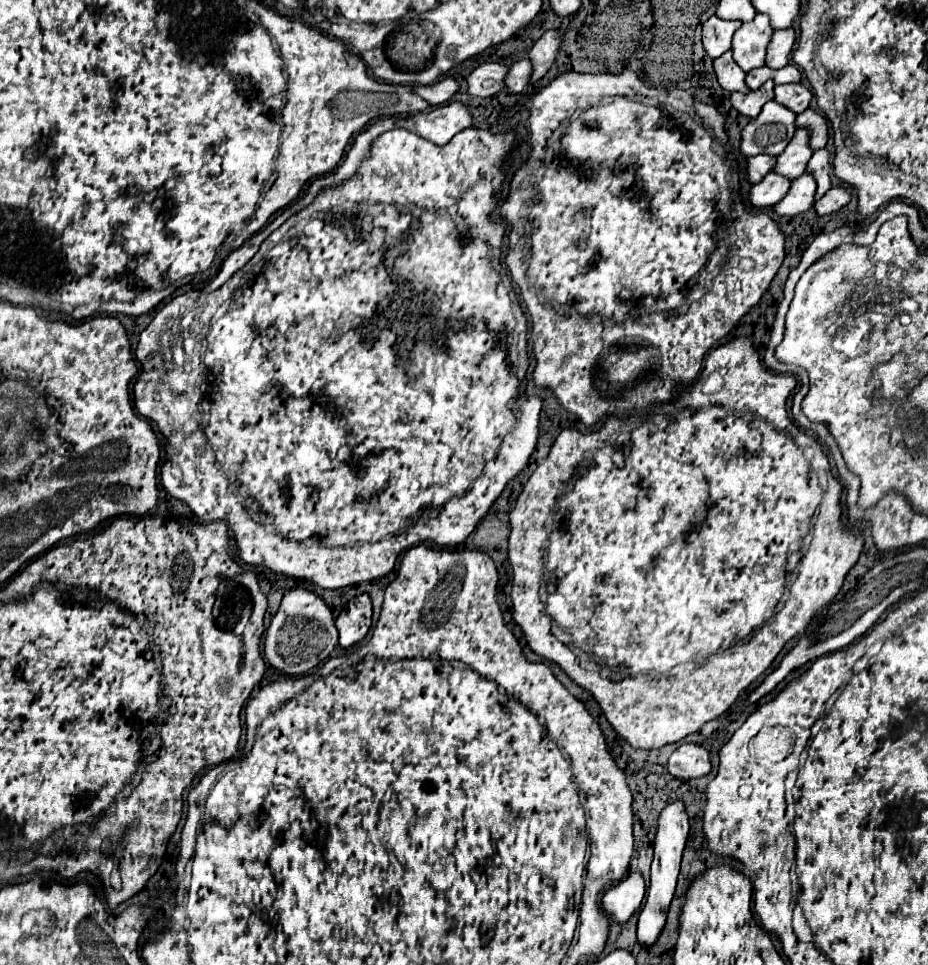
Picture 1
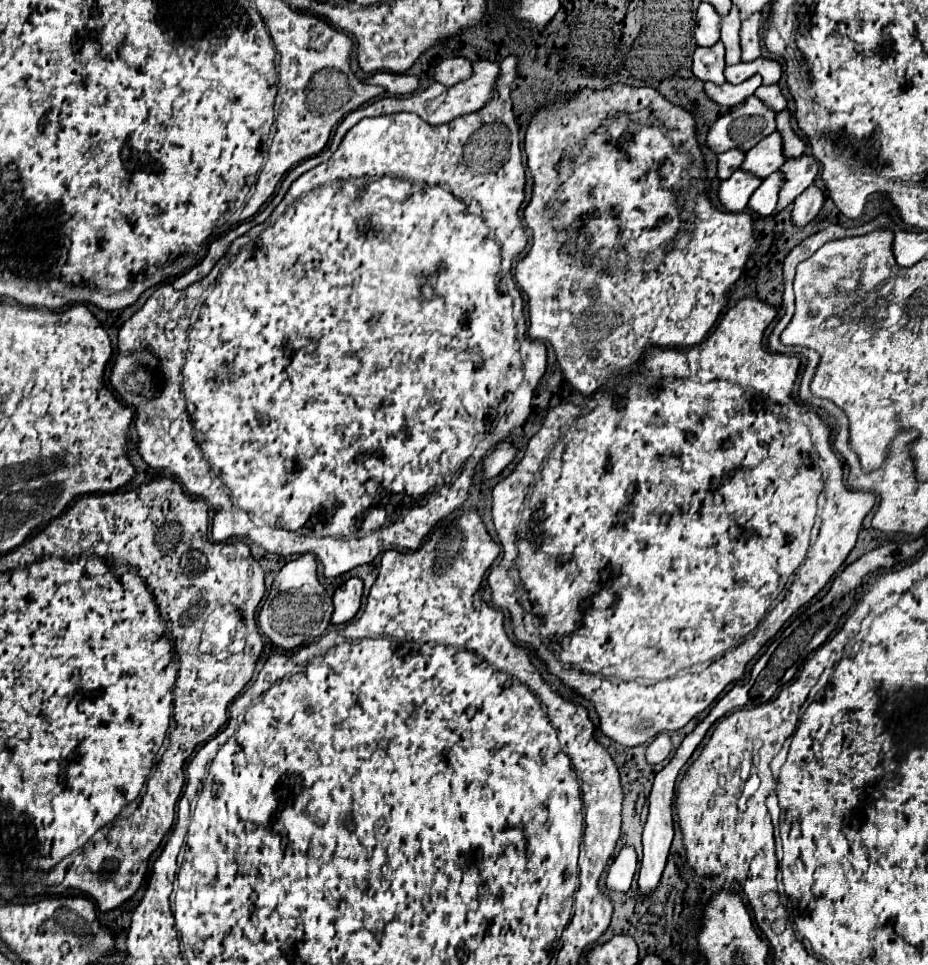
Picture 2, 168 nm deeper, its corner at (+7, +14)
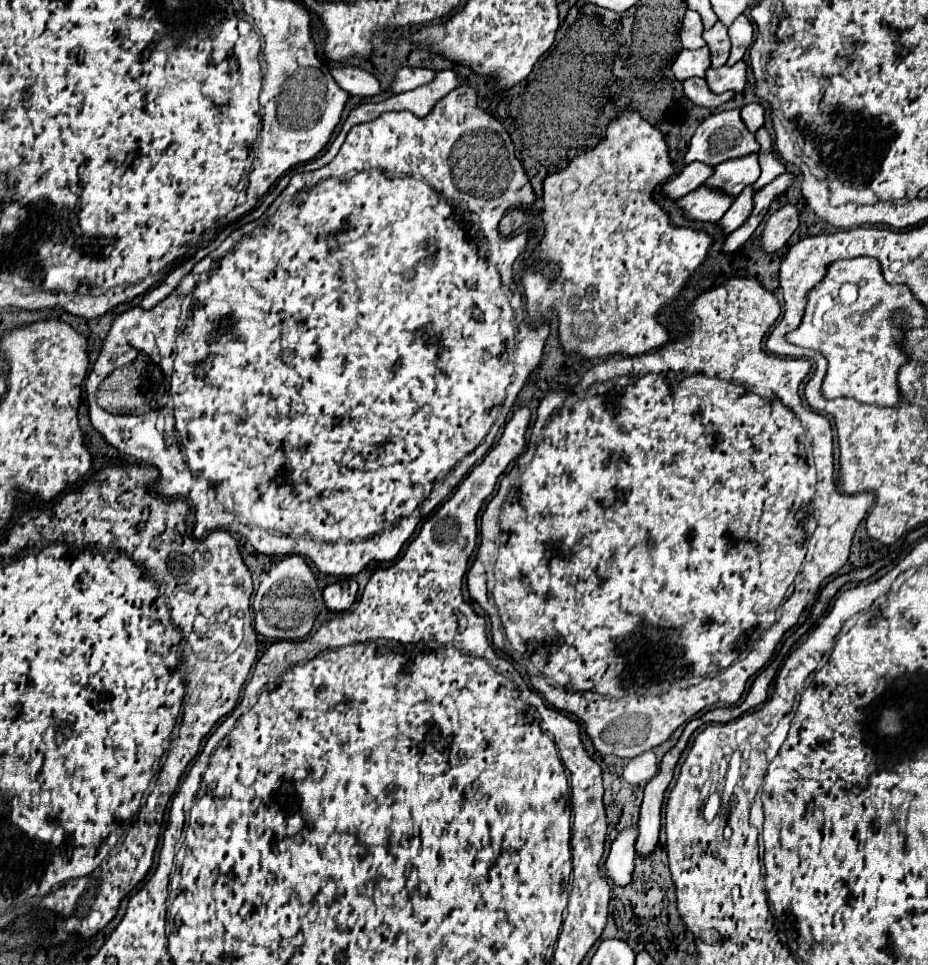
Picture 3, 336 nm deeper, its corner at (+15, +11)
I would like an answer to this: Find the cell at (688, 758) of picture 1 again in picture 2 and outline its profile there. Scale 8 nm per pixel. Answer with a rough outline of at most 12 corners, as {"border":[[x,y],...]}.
{"border":[[659,734],[647,748],[647,762],[661,764],[671,756],[673,742]]}

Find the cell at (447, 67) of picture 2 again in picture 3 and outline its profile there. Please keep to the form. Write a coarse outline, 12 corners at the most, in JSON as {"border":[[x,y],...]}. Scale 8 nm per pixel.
{"border":[[421,67],[397,71],[391,93],[399,95],[433,81],[435,71]]}

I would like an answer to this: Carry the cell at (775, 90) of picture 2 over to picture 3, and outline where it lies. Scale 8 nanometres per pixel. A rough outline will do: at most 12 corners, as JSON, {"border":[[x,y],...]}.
{"border":[[759,103],[741,109],[741,119],[755,133],[765,121],[765,109]]}

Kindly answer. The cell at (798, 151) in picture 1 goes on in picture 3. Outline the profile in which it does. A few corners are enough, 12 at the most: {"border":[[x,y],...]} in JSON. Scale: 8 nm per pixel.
{"border":[[757,153],[715,165],[703,187],[737,197],[759,179]]}

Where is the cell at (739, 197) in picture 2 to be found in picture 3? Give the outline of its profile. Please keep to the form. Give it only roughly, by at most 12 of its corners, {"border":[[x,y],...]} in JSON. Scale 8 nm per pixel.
{"border":[[699,187],[675,201],[685,219],[719,221],[733,197]]}

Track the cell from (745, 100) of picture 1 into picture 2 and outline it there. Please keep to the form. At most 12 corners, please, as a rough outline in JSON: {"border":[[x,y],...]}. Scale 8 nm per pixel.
{"border":[[761,76],[743,84],[707,84],[705,92],[717,104],[743,104],[759,86]]}

